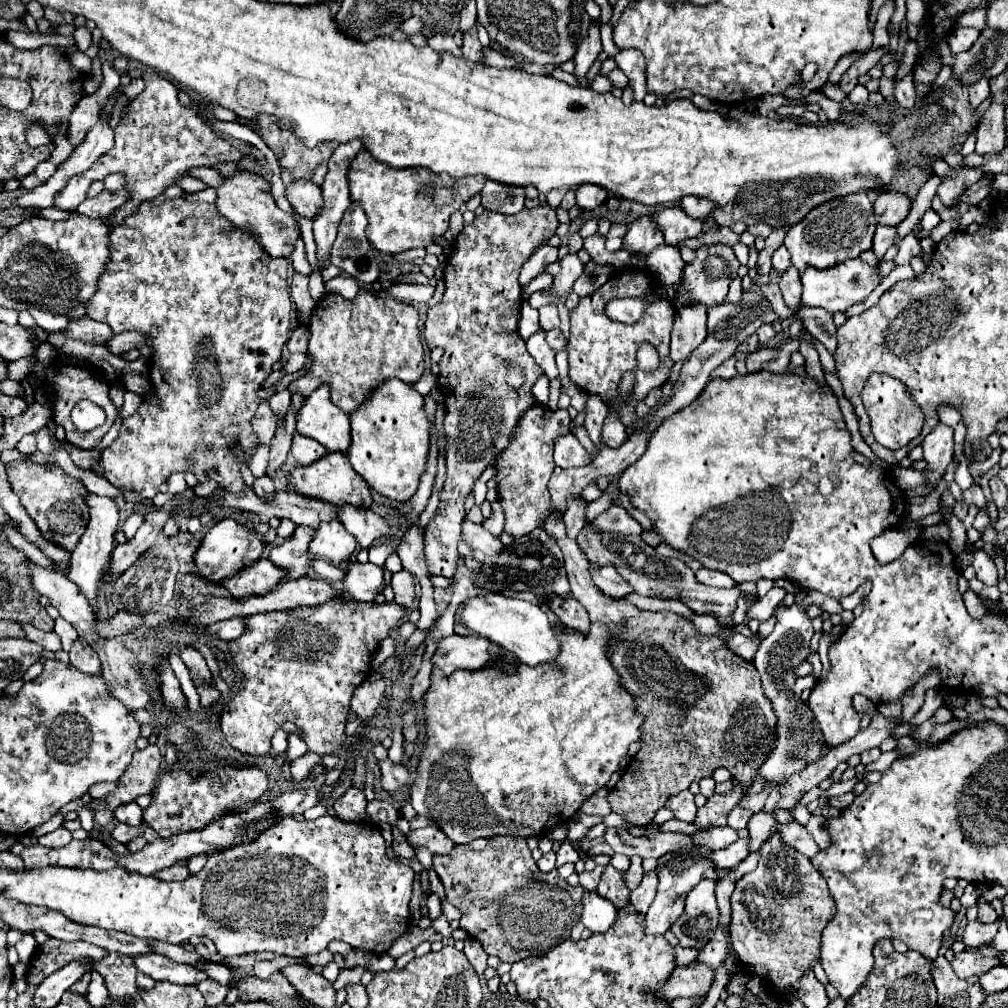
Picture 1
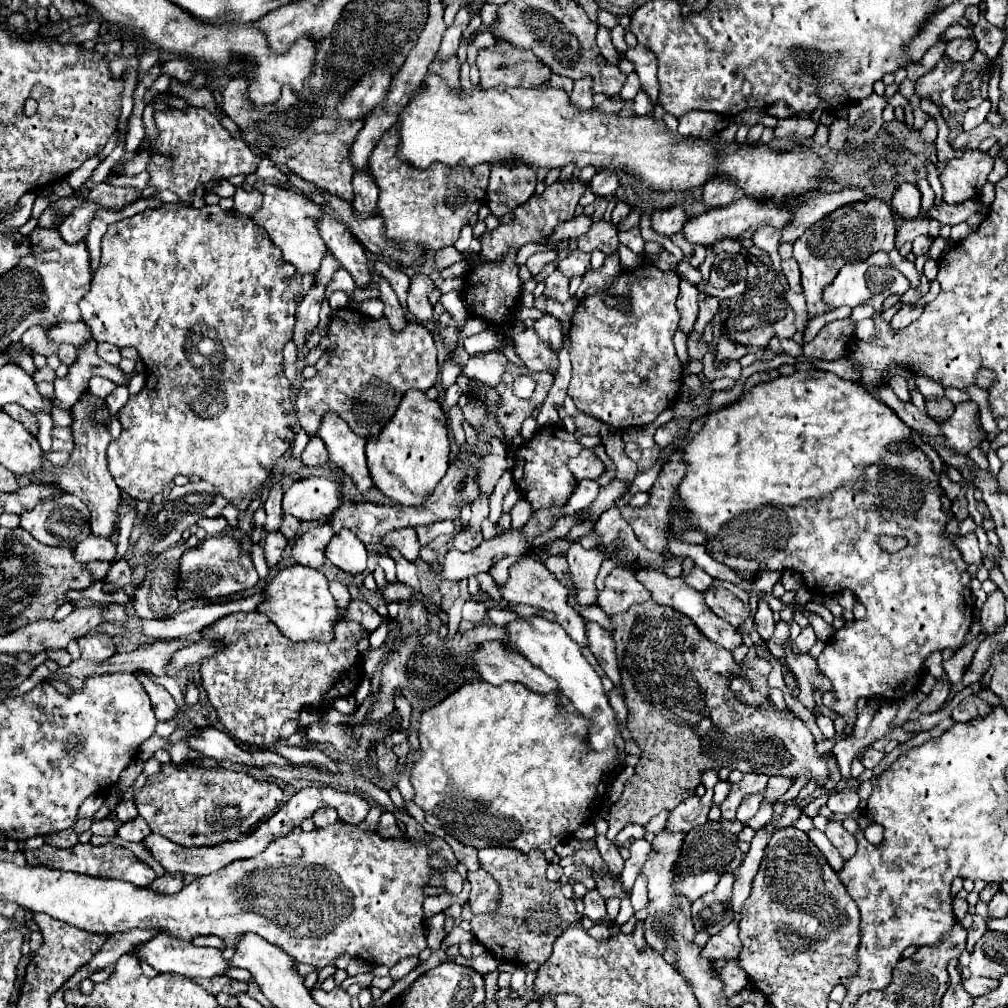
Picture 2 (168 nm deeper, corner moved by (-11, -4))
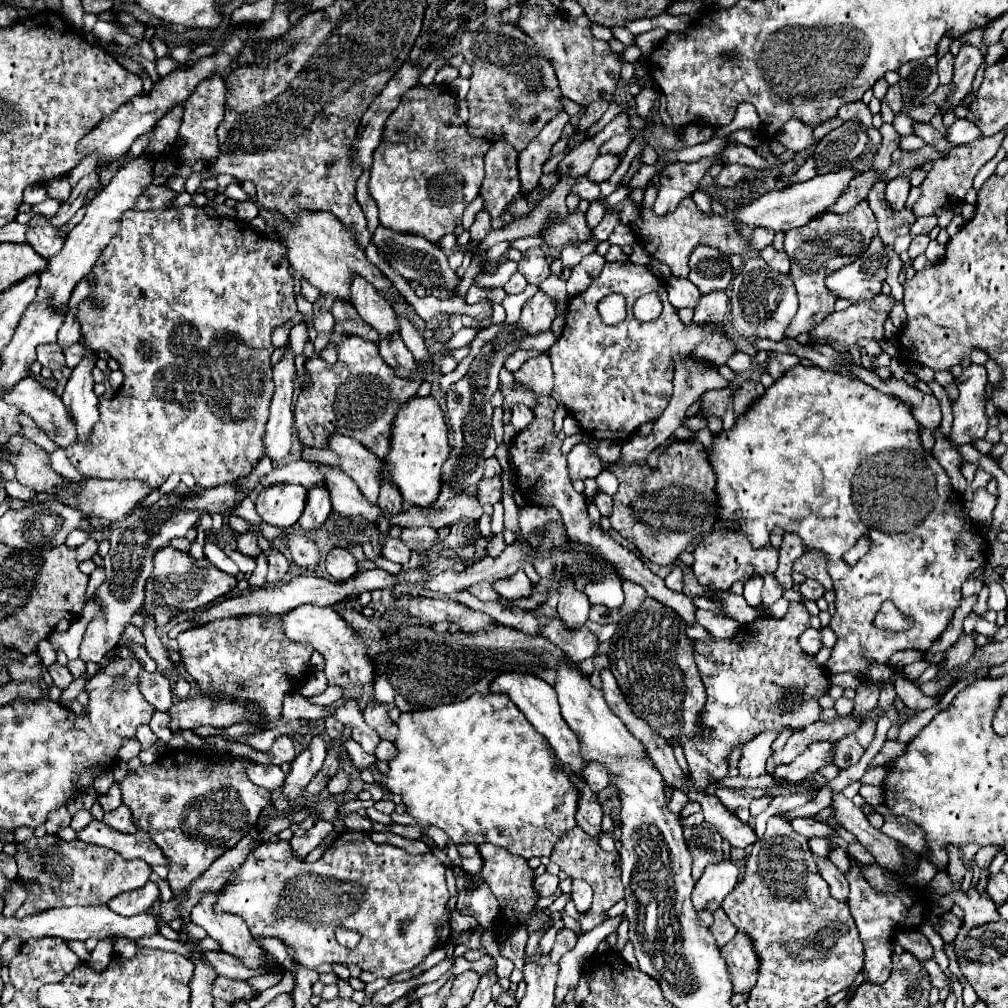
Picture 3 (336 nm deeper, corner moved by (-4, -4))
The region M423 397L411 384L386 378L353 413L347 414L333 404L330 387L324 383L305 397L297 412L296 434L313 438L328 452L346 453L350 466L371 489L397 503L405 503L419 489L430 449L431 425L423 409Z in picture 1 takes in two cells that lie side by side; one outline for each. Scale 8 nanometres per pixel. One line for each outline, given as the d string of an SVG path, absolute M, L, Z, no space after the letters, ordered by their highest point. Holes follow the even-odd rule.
M386 378L385 381L378 383L353 413L348 414L351 441L349 449L346 450L346 459L349 459L350 466L368 482L371 489L397 503L405 503L415 495L426 467L431 425L423 409L423 397L411 384L397 378Z
M320 385L304 401L297 412L296 434L313 438L328 452L346 453L351 441L349 415L333 404L329 385Z

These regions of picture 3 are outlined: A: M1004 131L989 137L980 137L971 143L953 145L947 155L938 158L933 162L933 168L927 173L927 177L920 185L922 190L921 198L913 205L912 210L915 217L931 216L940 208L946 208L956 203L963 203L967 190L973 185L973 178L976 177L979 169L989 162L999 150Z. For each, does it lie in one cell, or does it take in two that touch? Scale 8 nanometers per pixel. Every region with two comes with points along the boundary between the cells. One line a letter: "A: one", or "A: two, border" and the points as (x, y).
A: one

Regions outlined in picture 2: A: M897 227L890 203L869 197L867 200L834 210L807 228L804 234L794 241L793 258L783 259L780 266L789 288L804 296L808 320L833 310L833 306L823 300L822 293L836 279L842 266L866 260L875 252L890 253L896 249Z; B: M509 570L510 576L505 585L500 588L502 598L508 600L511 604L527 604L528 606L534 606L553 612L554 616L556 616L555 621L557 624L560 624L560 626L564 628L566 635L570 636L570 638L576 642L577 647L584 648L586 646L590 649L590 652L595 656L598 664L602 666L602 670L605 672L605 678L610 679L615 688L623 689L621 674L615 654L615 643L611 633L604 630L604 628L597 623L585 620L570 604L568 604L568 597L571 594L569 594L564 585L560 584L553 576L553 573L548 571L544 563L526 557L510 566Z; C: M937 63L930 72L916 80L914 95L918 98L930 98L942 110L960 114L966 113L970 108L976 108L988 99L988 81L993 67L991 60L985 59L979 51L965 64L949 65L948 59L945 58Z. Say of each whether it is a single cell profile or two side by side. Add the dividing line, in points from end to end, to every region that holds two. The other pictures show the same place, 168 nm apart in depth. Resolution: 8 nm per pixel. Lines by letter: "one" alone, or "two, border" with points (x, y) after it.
A: two, border (793, 256), (799, 269), (801, 292)
B: two, border (587, 621), (585, 632), (588, 646)
C: one

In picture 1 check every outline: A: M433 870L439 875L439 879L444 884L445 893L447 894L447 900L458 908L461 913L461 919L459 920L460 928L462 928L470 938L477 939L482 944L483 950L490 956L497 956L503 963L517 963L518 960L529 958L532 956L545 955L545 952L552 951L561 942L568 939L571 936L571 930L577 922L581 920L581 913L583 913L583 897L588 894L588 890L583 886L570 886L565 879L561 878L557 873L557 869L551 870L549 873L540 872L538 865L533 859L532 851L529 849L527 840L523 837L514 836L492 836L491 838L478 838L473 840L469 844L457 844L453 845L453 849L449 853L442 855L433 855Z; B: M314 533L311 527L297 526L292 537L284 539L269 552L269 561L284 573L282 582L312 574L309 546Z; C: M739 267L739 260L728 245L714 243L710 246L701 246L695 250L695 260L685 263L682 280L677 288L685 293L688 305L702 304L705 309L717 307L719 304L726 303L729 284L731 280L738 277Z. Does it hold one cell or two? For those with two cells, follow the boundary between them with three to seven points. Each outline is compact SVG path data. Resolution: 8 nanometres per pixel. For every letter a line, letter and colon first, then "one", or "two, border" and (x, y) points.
A: one
B: one
C: one

